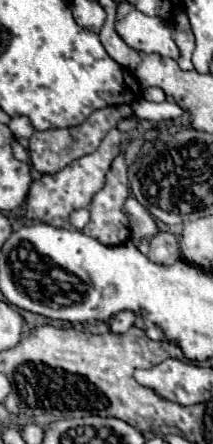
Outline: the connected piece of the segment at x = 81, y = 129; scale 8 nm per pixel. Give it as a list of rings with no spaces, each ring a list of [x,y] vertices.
[[[117,105],[117,107],[105,107],[105,109],[97,109],[93,111],[83,125],[77,127],[65,127],[65,129],[47,129],[47,131],[35,131],[29,139],[29,155],[31,155],[31,163],[39,173],[57,173],[63,167],[67,167],[71,161],[89,155],[97,149],[97,141],[101,141],[109,129],[113,129],[117,125],[119,119],[129,117],[131,115],[131,107],[129,105]]]

